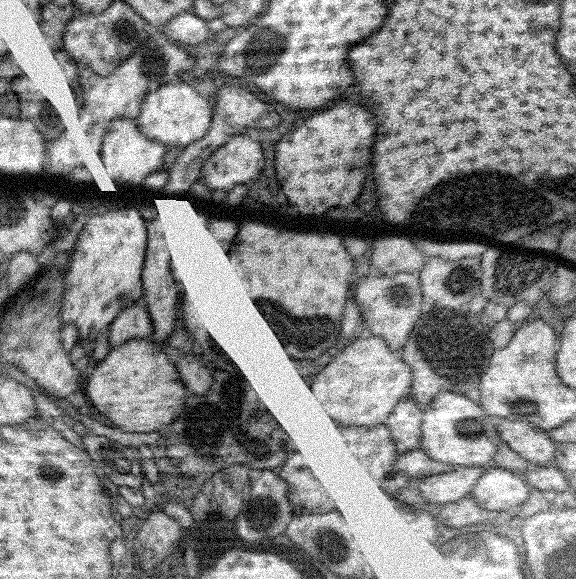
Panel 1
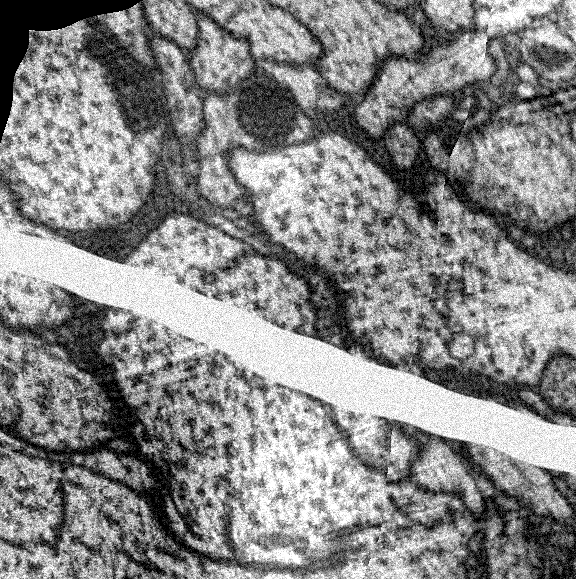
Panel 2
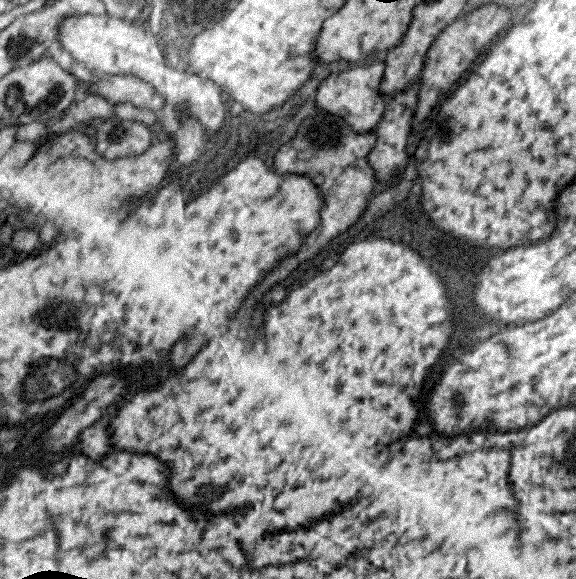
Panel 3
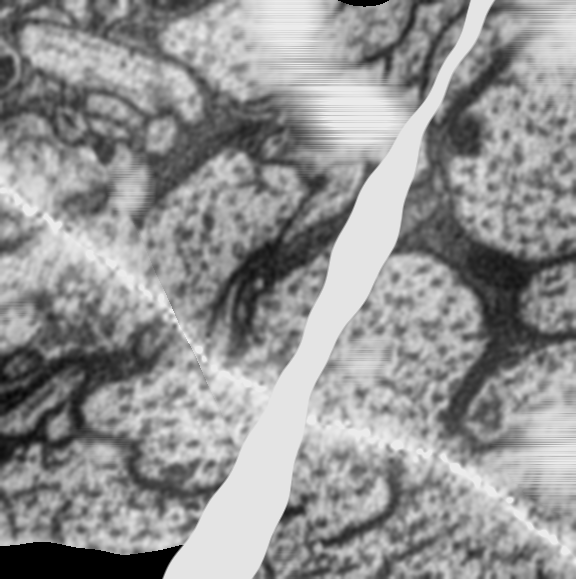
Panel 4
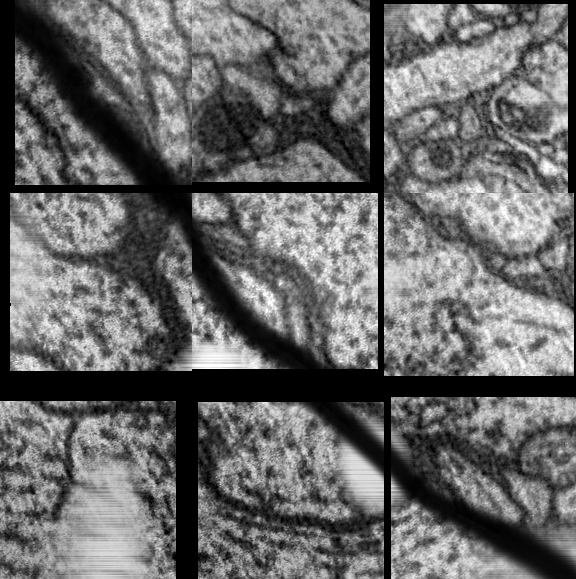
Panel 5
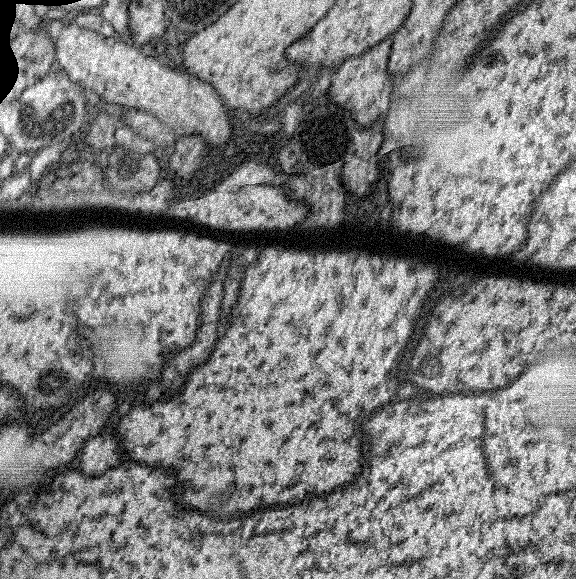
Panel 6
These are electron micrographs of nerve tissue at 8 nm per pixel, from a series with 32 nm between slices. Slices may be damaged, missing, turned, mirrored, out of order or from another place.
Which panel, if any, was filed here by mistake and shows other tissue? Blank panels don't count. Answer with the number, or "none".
1

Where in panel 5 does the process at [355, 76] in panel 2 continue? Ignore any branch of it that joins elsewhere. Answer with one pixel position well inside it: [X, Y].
[321, 32]

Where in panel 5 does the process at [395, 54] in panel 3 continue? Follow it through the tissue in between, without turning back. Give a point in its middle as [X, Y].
[165, 45]

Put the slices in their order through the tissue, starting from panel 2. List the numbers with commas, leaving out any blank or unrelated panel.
2, 5, 6, 4, 3

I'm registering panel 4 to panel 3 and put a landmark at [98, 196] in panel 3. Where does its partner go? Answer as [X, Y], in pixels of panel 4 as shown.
[68, 182]

